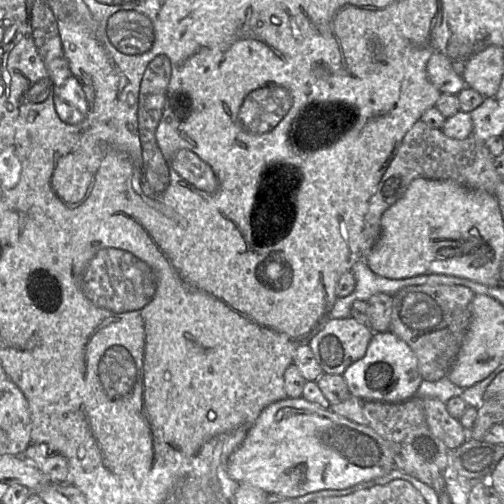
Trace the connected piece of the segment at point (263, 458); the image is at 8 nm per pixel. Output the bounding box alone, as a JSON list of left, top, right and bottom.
[227,398,395,498]

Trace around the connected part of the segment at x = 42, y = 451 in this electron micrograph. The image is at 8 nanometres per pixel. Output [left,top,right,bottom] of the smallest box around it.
[22,443,67,482]

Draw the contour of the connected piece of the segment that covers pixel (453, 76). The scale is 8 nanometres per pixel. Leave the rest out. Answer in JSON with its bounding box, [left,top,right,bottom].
[426,52,466,95]

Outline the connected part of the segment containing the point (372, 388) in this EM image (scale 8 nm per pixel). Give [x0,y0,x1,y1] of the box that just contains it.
[342,331,423,403]

